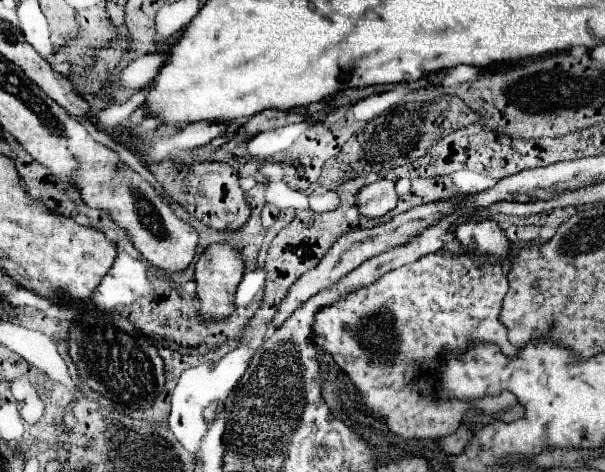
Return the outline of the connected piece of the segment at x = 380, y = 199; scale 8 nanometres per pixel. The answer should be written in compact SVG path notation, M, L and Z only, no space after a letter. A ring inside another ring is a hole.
M376 180L370 186L364 186L356 194L356 206L360 210L360 216L380 218L386 212L390 212L398 202L394 184L396 182L392 182L392 180Z

